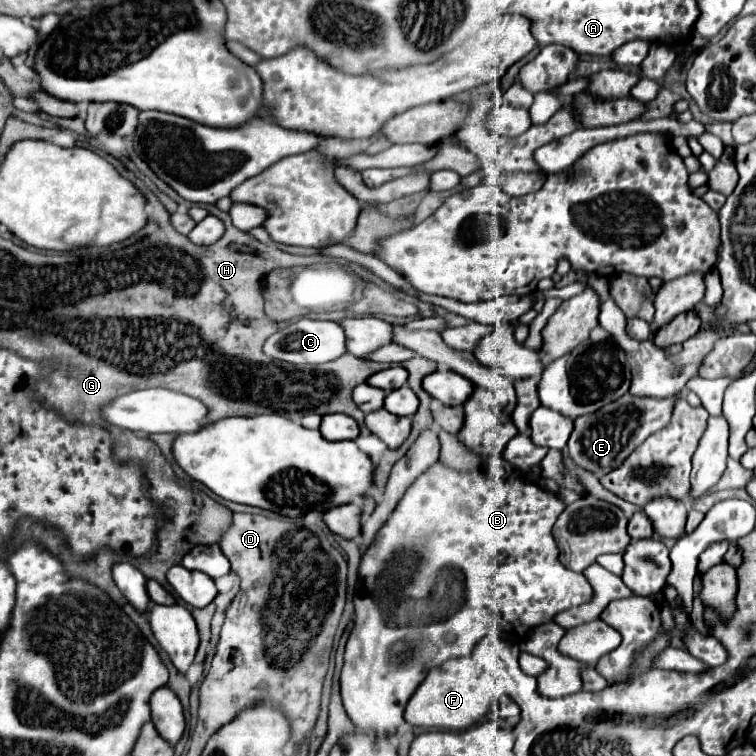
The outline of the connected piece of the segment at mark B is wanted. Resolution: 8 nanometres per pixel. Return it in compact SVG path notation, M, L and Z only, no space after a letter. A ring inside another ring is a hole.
M434 463L434 467L430 467L426 473L422 473L412 483L410 491L406 491L404 499L398 503L398 507L394 509L394 513L390 515L390 519L376 533L374 543L370 545L370 549L366 551L366 555L360 561L360 571L358 571L358 575L360 575L358 585L360 587L356 587L356 597L354 597L357 617L356 621L354 621L354 627L352 627L352 633L348 637L348 643L346 643L344 667L342 667L342 677L340 677L342 701L344 701L344 707L346 707L346 713L348 713L348 717L352 719L352 723L360 731L366 731L366 733L372 733L372 735L390 737L390 735L394 735L398 731L400 725L406 723L404 709L413 695L413 691L418 687L418 683L424 680L422 678L424 675L421 673L424 662L426 663L426 669L424 669L426 673L430 665L436 667L436 665L440 665L446 659L470 655L472 649L474 649L474 645L488 633L490 625L494 625L494 623L496 625L502 625L504 623L506 625L506 637L512 643L520 643L532 627L542 625L542 623L548 623L548 621L552 621L552 617L556 613L560 613L564 609L570 609L570 607L576 607L576 605L582 605L582 603L588 603L592 599L592 587L586 581L586 577L582 573L574 573L574 571L566 569L558 561L558 549L556 549L556 543L554 543L554 537L552 537L552 527L554 527L554 521L558 519L558 515L562 511L564 511L564 503L554 493L544 491L544 489L540 489L534 483L518 481L516 477L514 477L514 483L498 483L498 481L488 479L482 471L460 473L460 471L454 471L454 469L450 469L450 467L442 465L442 463ZM412 637L420 637L420 641L422 641L420 661L417 664L412 663L412 665L396 665L396 663L390 663L390 647L394 643L398 643L398 641L412 639Z

